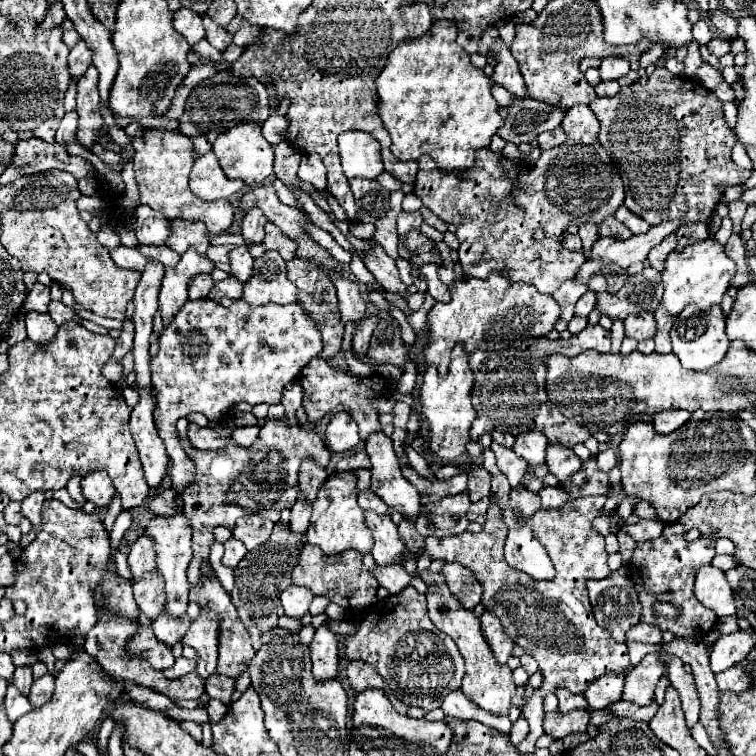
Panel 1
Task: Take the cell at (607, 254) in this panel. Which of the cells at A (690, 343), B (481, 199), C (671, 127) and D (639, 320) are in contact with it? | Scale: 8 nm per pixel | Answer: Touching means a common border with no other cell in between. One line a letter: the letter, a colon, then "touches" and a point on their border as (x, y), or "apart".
A: apart
B: touches (576, 271)
C: touches (670, 220)
D: apart

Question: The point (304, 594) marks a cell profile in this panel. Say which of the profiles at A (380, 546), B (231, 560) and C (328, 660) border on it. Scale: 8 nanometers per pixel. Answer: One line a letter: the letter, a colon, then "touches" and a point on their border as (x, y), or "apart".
A: apart
B: apart
C: apart

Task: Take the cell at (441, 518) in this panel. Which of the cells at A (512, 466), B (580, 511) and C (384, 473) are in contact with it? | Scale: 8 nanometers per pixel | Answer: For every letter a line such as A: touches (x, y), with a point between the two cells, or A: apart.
A: apart
B: touches (445, 536)
C: touches (418, 514)

